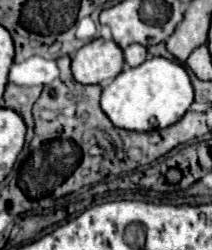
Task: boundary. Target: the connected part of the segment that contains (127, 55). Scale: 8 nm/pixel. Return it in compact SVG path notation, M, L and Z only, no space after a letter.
M132 44L124 50L124 62L126 66L140 66L148 58L148 50L140 44Z

